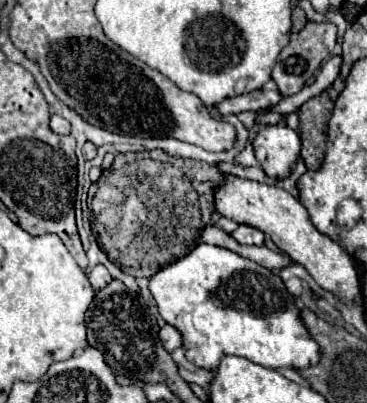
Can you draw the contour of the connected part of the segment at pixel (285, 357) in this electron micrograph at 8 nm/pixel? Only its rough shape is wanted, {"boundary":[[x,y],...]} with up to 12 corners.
{"boundary":[[198,243],[150,277],[186,359],[308,369],[320,347],[274,271]]}

